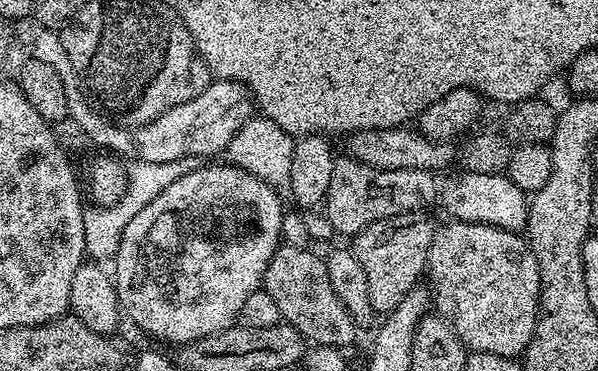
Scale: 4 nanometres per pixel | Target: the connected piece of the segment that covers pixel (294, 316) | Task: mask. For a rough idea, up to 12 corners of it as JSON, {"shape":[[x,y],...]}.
{"shape":[[280,245],[261,289],[308,343],[340,348],[357,324],[326,261]]}

